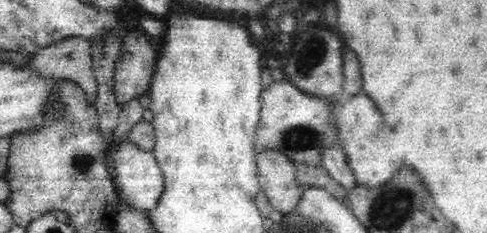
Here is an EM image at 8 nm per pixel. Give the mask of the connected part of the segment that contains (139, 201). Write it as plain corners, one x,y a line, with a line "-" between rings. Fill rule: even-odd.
127,140
115,148
115,153
111,158
111,167
117,188
130,199
134,208
145,210
155,205
155,201
159,199
163,191
163,176
151,152
143,151
136,143

